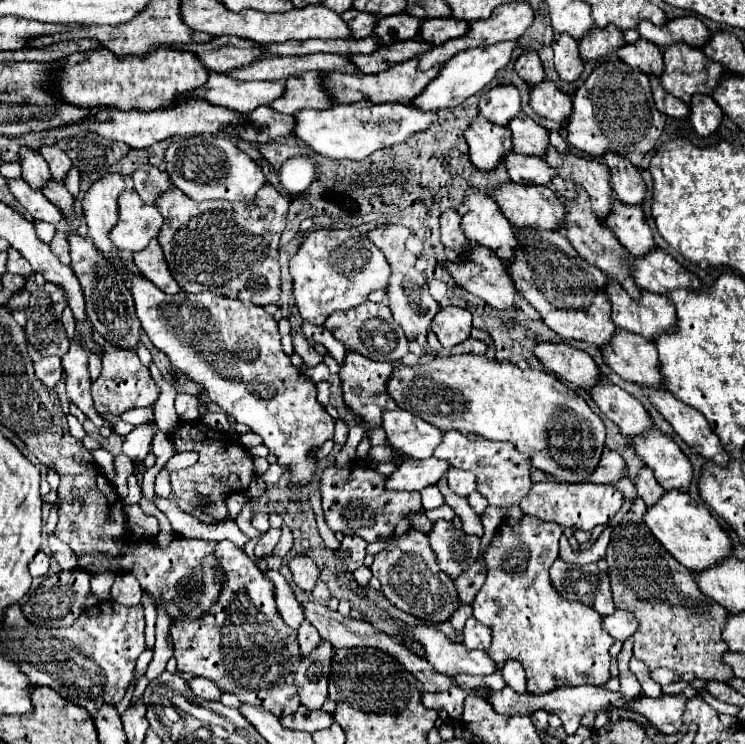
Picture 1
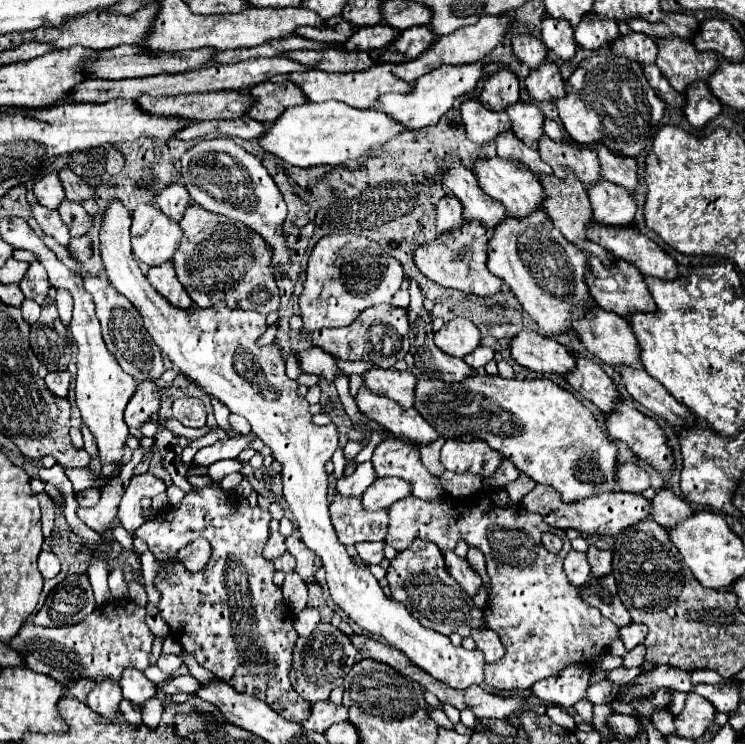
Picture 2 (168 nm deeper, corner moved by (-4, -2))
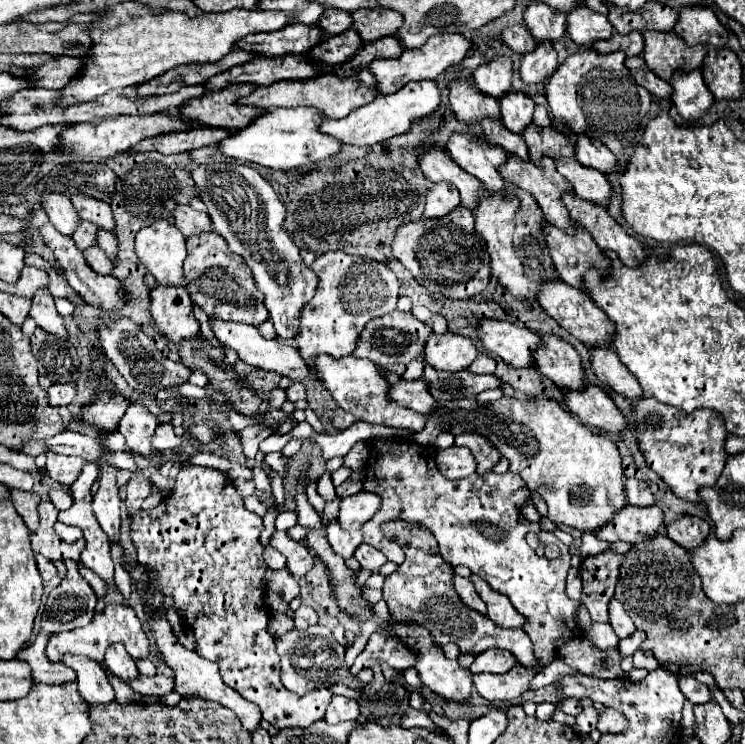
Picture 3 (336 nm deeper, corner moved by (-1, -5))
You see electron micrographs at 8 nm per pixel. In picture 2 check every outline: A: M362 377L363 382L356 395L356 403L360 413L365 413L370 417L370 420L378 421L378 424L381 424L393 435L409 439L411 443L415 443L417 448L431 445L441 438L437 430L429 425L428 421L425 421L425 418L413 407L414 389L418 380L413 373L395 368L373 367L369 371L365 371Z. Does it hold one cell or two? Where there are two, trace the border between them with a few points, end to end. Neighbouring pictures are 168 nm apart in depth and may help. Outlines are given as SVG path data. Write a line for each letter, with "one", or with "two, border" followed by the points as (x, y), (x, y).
A: two, border (362, 384), (372, 392), (395, 400), (404, 407), (412, 407)

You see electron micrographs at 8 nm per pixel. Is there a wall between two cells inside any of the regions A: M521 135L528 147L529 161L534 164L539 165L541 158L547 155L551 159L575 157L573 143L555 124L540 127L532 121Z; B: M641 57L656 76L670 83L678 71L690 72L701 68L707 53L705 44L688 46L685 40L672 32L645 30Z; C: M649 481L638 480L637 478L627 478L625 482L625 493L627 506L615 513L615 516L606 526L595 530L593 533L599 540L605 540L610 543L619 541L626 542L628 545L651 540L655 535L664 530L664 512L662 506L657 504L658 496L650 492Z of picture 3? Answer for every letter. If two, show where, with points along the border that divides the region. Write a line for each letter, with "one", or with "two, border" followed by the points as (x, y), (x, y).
A: one
B: one
C: two, border (657, 504), (645, 506), (627, 505)

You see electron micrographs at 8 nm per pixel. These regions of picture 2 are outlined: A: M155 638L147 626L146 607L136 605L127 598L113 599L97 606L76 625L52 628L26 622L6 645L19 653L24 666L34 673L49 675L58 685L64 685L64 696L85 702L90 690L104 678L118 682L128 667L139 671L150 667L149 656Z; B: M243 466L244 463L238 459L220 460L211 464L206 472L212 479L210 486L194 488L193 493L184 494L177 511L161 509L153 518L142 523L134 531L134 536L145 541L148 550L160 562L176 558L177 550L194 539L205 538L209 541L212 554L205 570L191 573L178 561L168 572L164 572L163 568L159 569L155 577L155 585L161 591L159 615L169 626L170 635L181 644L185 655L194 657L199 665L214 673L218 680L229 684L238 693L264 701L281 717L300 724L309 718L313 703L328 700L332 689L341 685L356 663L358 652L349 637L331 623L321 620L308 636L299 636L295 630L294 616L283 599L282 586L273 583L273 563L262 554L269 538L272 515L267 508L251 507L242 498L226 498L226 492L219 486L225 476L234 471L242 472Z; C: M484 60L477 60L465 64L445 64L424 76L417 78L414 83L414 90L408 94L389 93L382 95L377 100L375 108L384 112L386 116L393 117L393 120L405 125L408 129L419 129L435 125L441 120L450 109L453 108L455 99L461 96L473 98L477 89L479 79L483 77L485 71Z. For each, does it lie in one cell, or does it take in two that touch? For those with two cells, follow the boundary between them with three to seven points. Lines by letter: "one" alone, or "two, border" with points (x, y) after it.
A: one
B: two, border (299, 636), (293, 646), (289, 680), (292, 688), (312, 703)
C: one

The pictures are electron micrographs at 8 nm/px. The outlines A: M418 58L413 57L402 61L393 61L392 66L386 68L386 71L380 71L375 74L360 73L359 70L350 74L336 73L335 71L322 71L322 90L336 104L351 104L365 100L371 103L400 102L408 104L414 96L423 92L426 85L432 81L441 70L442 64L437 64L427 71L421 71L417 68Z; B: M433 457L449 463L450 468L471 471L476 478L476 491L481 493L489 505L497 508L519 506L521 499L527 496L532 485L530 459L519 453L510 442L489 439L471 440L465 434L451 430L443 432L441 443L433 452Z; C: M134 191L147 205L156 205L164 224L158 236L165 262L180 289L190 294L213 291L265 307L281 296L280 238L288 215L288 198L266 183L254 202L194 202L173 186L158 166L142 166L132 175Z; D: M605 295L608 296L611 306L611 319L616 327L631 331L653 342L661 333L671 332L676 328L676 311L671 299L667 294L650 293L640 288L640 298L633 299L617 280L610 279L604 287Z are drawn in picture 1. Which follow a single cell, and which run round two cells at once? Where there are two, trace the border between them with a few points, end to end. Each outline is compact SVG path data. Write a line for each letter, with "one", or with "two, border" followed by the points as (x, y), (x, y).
A: one
B: one
C: two, border (174, 186), (162, 194), (155, 201), (156, 204)
D: one

